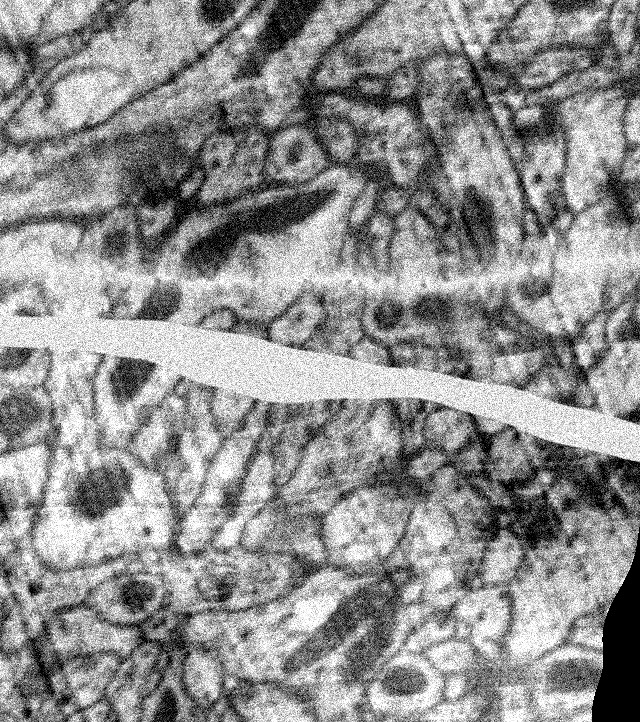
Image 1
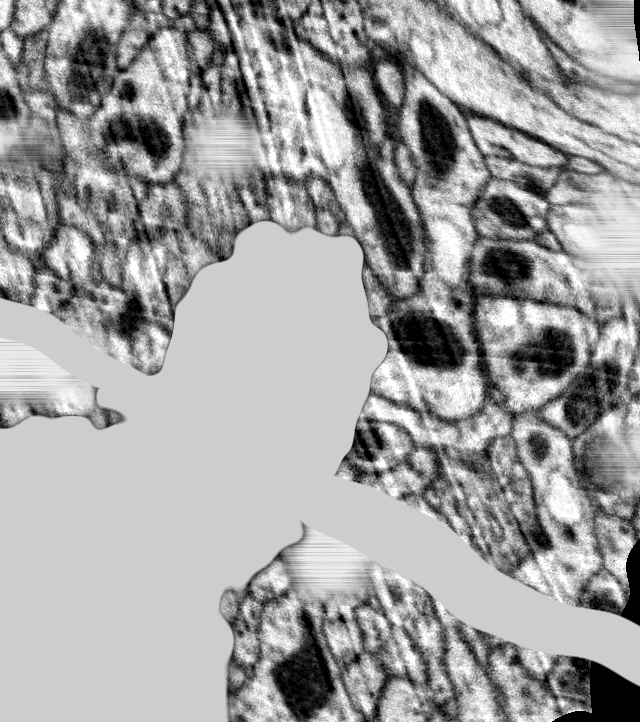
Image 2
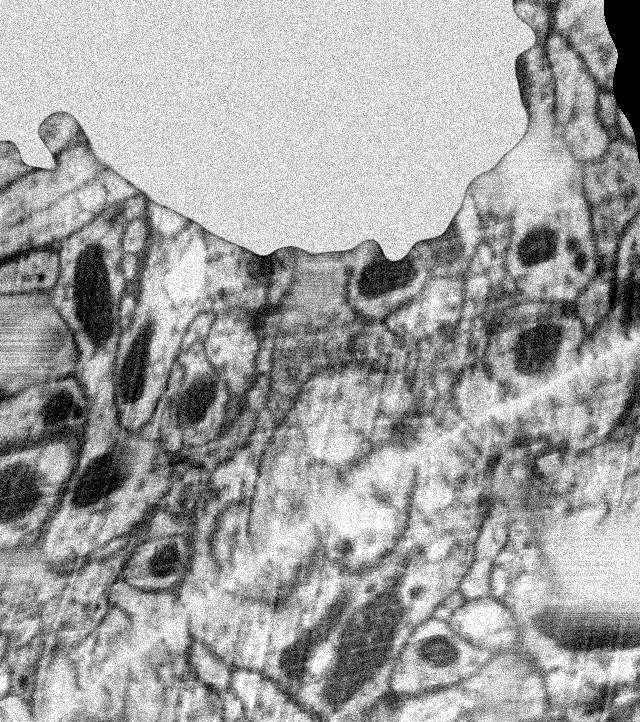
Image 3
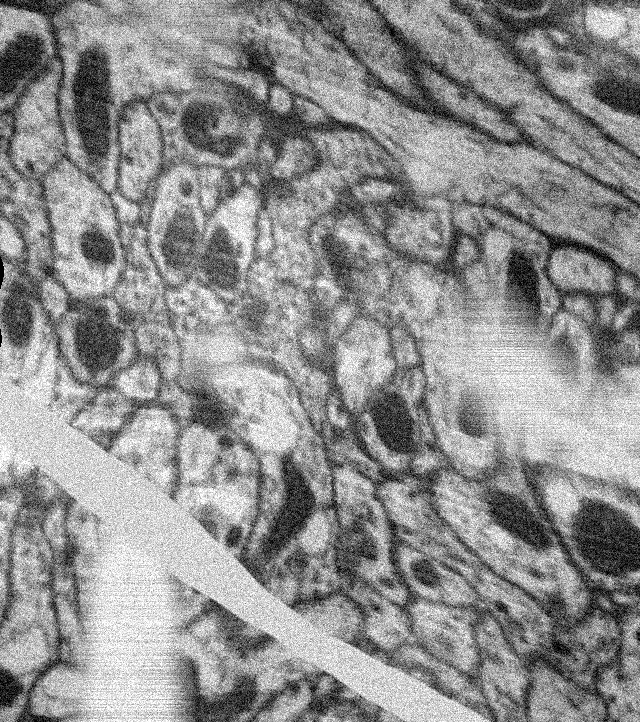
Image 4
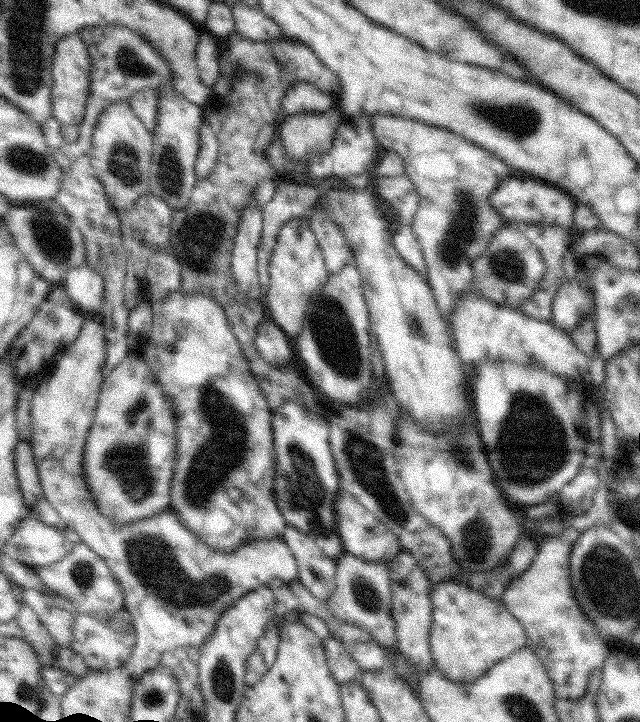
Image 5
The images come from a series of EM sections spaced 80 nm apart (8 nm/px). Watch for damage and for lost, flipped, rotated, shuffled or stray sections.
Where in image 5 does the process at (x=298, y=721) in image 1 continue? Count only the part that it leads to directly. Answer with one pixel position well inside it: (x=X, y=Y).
(x=221, y=676)

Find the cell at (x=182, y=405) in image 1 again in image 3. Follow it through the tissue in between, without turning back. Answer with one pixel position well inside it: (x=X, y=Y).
(x=164, y=424)

